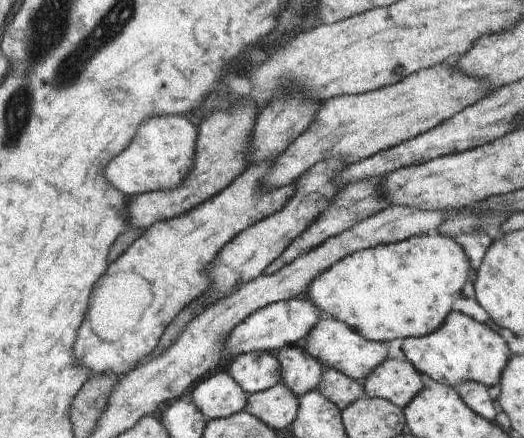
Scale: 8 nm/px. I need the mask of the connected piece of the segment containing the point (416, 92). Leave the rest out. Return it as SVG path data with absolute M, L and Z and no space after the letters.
M448 61L416 71L387 87L362 94L343 94L329 98L322 102L311 125L295 141L290 142L289 147L283 153L276 157L269 173L263 177L263 185L267 189L289 185L301 177L307 169L316 163L327 161L329 157L339 157L345 165L357 163L433 129L466 107L481 101L483 97L487 97L492 89L491 83L487 83L485 79L469 77L467 73L461 73L459 69L455 69L455 65Z

